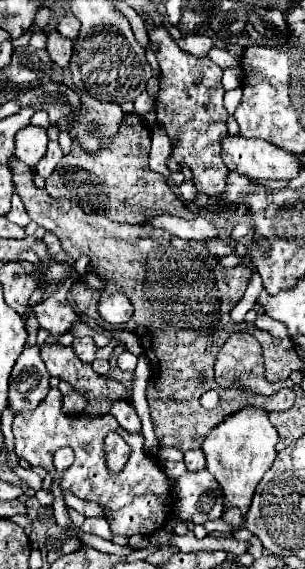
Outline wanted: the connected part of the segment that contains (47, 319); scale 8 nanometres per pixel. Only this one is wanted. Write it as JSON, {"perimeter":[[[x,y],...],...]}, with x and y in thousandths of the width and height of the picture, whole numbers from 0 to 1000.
{"perimeter":[[[220,490],[180,517],[167,517],[161,524],[121,531],[115,538],[89,538],[75,548],[75,562],[89,562],[95,555],[115,555],[128,573],[167,587],[207,587],[233,576],[233,569],[252,562],[246,545],[233,541],[233,534],[220,531],[220,513],[246,492]]]}

